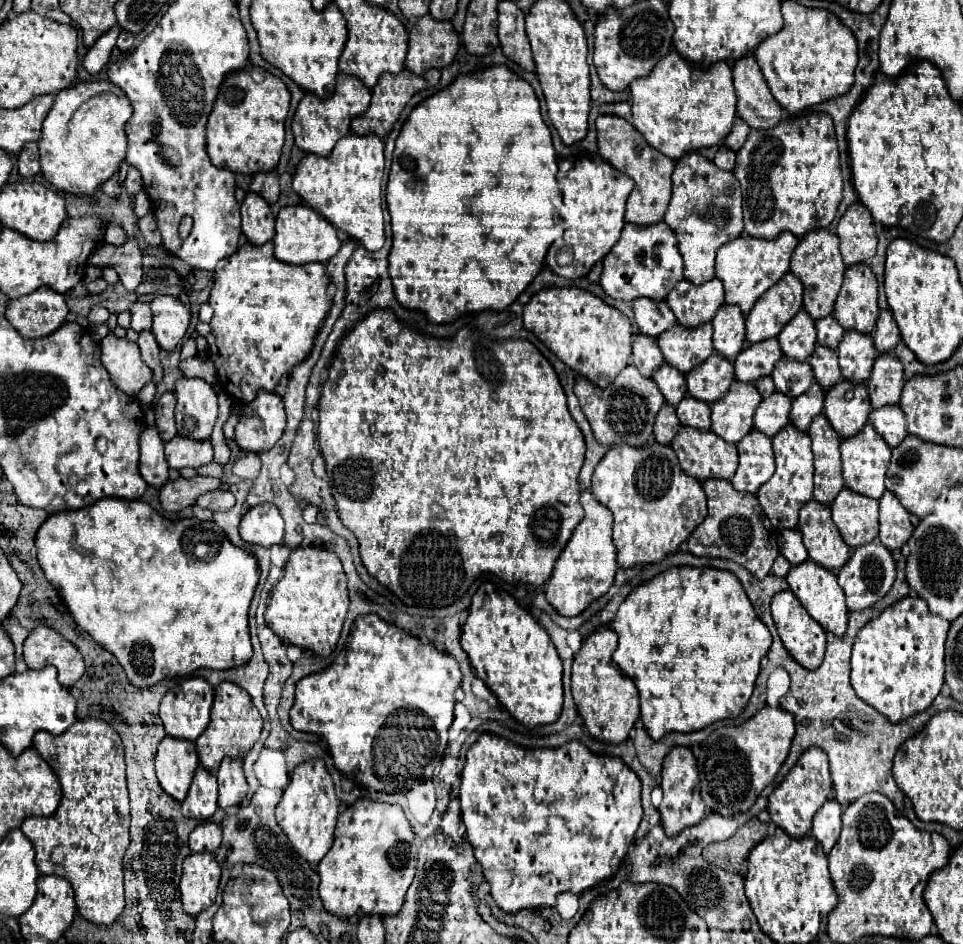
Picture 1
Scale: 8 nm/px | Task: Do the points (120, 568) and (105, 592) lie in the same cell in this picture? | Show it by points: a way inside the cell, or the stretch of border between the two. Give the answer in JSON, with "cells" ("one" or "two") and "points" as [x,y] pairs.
{"cells":"one","points":[[106,571]]}

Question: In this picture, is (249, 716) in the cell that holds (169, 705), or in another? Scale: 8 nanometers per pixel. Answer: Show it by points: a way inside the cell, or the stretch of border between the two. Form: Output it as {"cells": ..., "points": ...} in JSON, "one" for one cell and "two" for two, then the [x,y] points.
{"cells":"two","points":[[195,742],[197,737],[205,731],[210,723],[210,712],[213,706],[215,688]]}

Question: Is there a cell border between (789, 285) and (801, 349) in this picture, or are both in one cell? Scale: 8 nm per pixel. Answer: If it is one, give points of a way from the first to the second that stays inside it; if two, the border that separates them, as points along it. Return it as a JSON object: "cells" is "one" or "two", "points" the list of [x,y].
{"cells":"two","points":[[777,338],[783,327],[786,327],[789,321],[795,315],[798,315],[799,311],[803,308]]}

